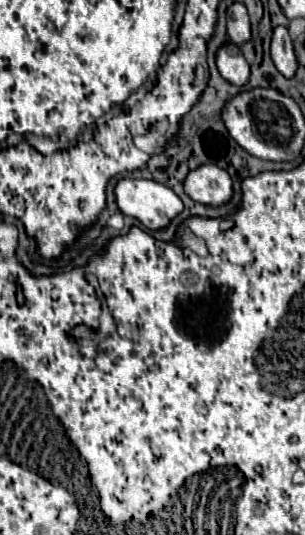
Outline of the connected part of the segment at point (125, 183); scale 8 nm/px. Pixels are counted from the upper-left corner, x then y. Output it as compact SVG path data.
M120 179L114 195L118 209L136 217L148 229L166 227L184 207L172 189L148 179Z

